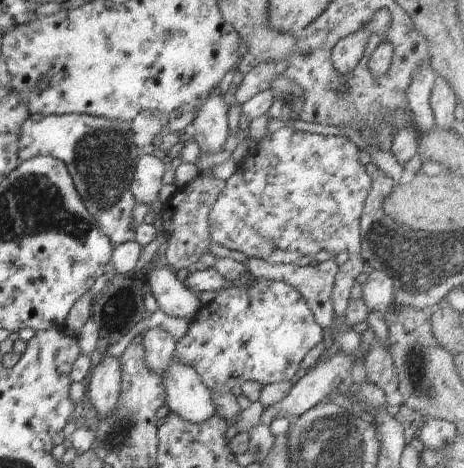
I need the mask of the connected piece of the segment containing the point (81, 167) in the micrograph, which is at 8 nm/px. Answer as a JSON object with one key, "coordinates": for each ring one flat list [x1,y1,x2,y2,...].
{"coordinates":[[83,114,48,115,39,122,27,118,18,133,20,161,35,156,51,156,63,161,83,205,114,245,136,241,131,212,137,203,130,185,140,151,135,145,130,124]]}

